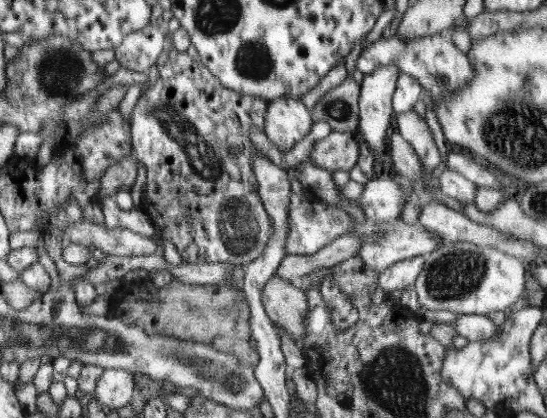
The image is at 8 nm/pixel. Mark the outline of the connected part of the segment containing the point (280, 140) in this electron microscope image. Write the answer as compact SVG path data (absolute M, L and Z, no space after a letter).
M280 97L269 101L263 133L282 152L289 151L312 131L312 112L300 100Z

